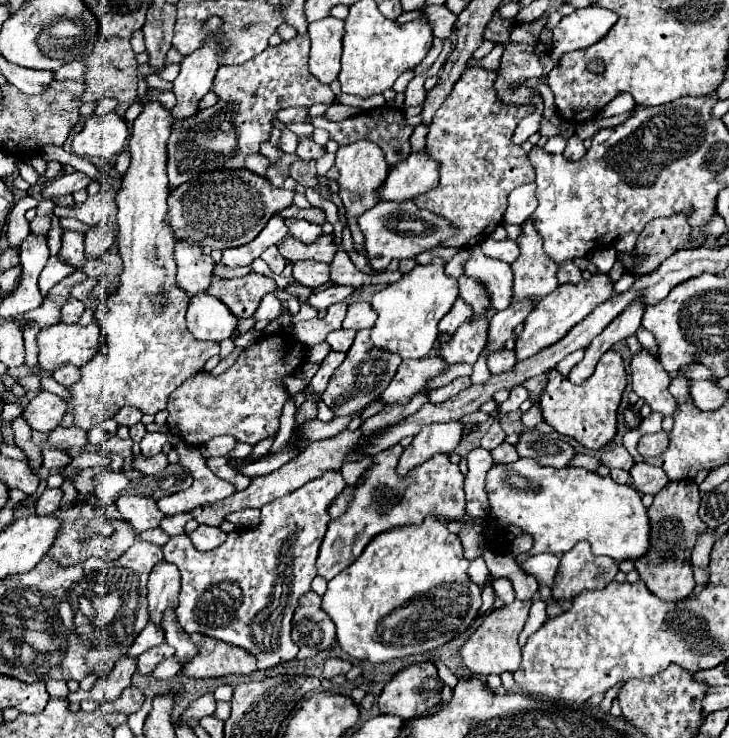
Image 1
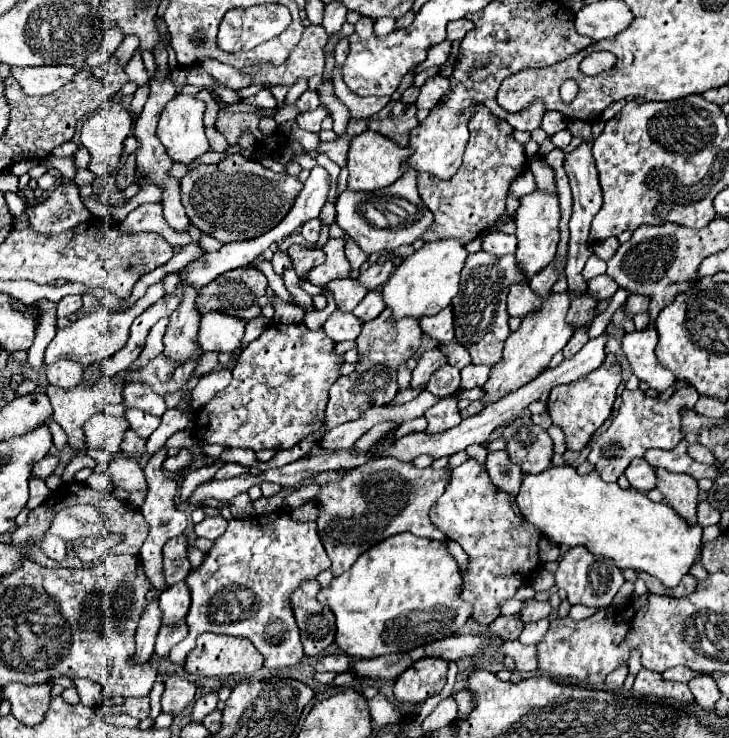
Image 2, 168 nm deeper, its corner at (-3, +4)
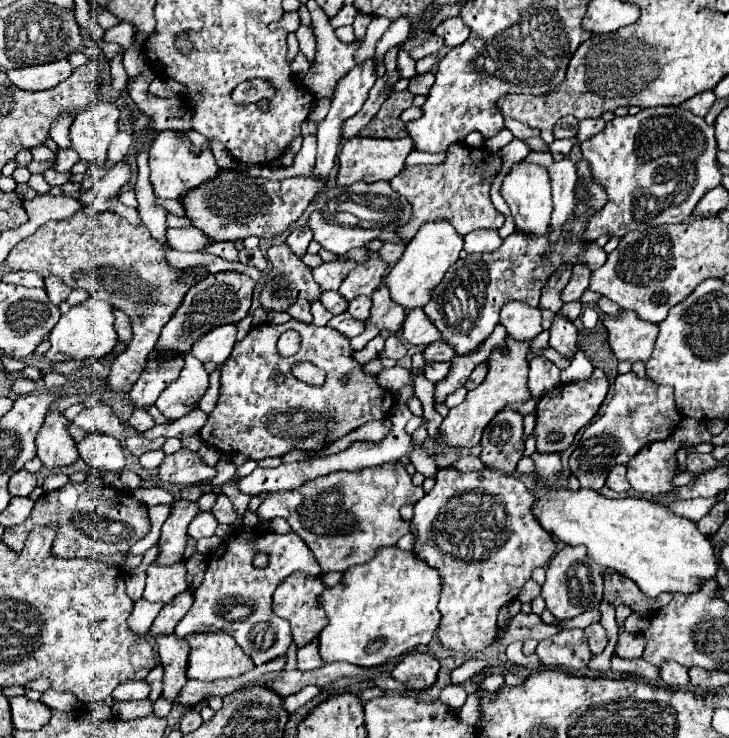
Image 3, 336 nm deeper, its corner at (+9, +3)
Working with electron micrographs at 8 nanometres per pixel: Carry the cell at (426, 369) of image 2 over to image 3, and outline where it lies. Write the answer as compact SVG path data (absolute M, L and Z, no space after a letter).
M436 340L428 348L424 348L424 360L426 362L434 362L434 360L450 362L454 354L456 352L452 352L452 346L448 342L444 342L444 340Z

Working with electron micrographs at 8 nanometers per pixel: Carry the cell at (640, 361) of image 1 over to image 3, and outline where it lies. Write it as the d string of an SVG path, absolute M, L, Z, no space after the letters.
M620 310L618 316L604 316L604 326L608 330L608 342L618 360L628 362L646 362L652 354L658 326L646 320L640 320L636 312Z

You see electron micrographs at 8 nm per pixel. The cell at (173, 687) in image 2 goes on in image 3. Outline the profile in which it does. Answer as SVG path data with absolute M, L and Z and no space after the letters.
M174 634L156 636L158 656L164 664L164 692L162 696L170 702L178 696L180 688L186 684L186 666L188 666L188 642Z

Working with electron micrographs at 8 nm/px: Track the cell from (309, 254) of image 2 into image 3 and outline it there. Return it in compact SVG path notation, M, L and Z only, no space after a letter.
M278 244L278 246L270 246L266 252L266 258L270 262L268 268L268 278L266 278L266 288L270 288L268 292L260 292L258 300L260 306L264 310L276 310L276 312L286 312L292 306L292 300L304 298L308 302L316 302L320 300L320 286L314 282L312 278L312 270L296 256L290 252L290 248L286 244Z

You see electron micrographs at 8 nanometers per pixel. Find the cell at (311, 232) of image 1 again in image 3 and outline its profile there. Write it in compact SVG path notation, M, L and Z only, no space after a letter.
M304 226L304 228L292 230L290 236L288 236L288 240L286 240L286 244L290 246L290 250L292 250L296 256L302 258L302 256L306 254L306 248L308 248L310 240L312 240L312 232Z

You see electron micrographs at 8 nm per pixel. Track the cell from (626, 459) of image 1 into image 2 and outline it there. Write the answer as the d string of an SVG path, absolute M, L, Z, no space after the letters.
M694 387L680 389L666 401L656 401L648 397L644 391L624 391L622 393L622 405L612 421L612 425L594 437L592 441L592 457L588 455L588 461L596 465L596 471L602 475L604 481L616 481L620 473L630 465L632 459L642 457L646 449L672 449L682 439L680 435L680 415L678 411L682 407L692 407L698 401L698 391Z

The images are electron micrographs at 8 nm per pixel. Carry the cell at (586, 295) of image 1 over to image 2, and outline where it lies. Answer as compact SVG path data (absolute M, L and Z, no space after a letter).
M568 291L562 293L552 293L548 299L542 301L542 307L534 313L528 313L522 319L522 325L516 333L510 333L504 345L504 359L492 367L488 383L484 383L484 389L488 395L482 399L484 403L498 401L502 395L508 391L514 391L522 385L526 385L530 379L534 379L544 367L550 363L552 355L562 351L564 345L570 341L574 335L574 327L566 321L568 317L568 305L572 303L572 295Z

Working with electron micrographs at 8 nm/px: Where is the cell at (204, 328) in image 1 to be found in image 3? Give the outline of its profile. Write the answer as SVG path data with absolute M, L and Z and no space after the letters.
M228 324L228 326L220 326L214 328L212 332L208 332L206 336L202 336L194 348L192 348L192 356L196 356L202 362L214 362L214 364L222 364L236 342L236 326Z

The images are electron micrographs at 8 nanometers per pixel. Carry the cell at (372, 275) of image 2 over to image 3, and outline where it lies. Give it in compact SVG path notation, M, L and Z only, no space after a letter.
M384 242L382 244L382 250L380 250L380 256L392 266L400 260L400 256L404 254L404 244L394 244L394 242Z

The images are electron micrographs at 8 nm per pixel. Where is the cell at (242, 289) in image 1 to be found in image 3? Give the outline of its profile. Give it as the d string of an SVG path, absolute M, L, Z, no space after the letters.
M238 272L210 274L198 284L194 284L186 294L184 302L180 304L180 308L174 312L172 320L162 328L160 340L156 342L156 348L150 356L168 356L168 352L188 354L192 350L192 344L198 340L198 336L208 334L216 326L240 322L248 314L254 286L256 282L252 278Z

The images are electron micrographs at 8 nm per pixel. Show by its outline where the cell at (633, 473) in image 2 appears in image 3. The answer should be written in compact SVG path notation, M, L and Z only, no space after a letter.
M614 466L606 478L606 486L614 492L628 492L630 484L626 480L626 466Z

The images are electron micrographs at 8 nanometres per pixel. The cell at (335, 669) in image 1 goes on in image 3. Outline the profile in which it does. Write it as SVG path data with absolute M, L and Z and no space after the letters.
M318 640L312 642L314 644L306 644L304 648L298 648L298 670L316 670L324 666L318 654Z

